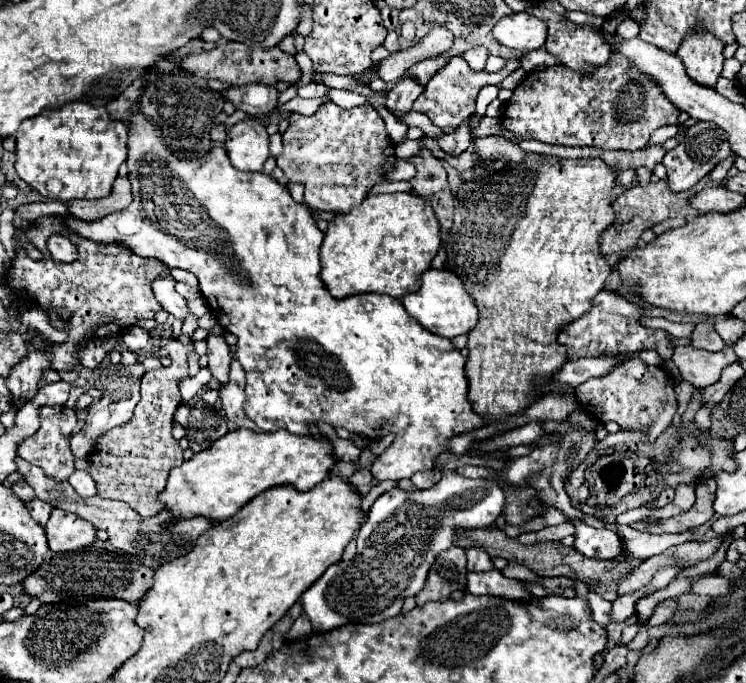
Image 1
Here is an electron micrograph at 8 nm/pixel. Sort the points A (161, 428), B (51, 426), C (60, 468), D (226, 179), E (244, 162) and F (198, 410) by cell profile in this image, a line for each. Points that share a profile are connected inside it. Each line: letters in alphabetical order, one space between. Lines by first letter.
A
B C
D
E
F

